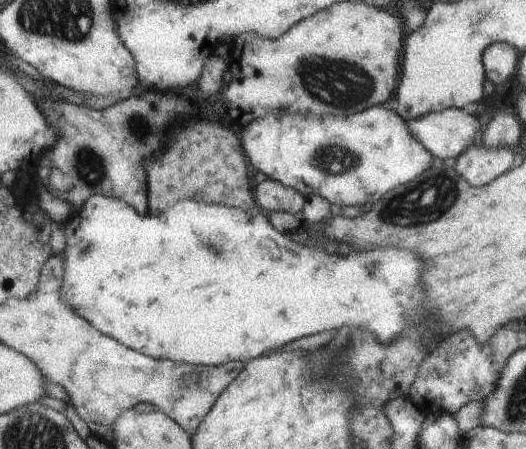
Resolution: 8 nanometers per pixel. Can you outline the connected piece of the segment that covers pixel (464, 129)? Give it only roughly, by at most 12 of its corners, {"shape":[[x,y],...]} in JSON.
{"shape":[[468,109],[406,121],[435,160],[475,146],[480,127]]}

